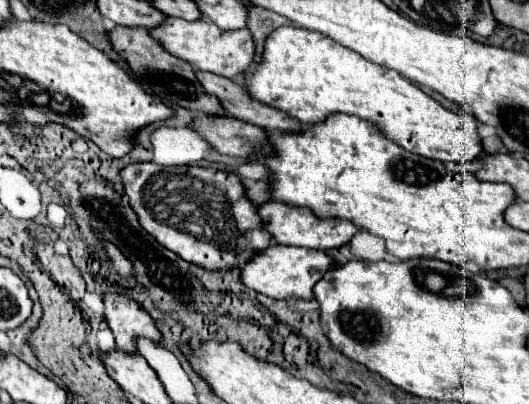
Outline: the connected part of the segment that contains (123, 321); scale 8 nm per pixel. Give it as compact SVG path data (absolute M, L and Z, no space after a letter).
M106 292L102 300L104 300L104 318L120 350L136 352L132 344L134 336L146 336L154 342L160 338L154 320L134 298Z

